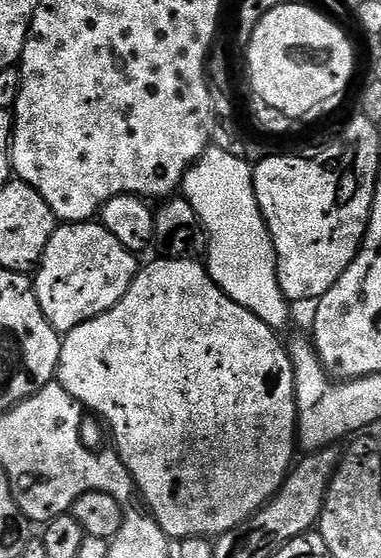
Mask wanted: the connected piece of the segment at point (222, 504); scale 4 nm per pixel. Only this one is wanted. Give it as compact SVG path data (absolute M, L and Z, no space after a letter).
M159 256L156 262L151 262L148 266L146 263L140 269L133 284L129 284L129 292L125 292L125 296L121 296L121 300L113 304L113 308L109 308L101 316L85 320L77 328L62 335L57 381L63 385L65 392L69 392L69 396L73 396L90 413L92 410L93 413L100 414L111 425L111 434L115 437L114 449L119 451L119 458L127 465L131 481L135 483L141 498L151 505L150 517L154 518L160 531L171 540L214 539L220 534L228 534L230 530L240 529L243 523L248 522L283 489L283 483L287 481L296 457L295 369L288 347L285 342L283 346L280 335L269 324L265 324L256 311L254 314L253 311L246 310L223 290L226 289L212 280L202 261Z

